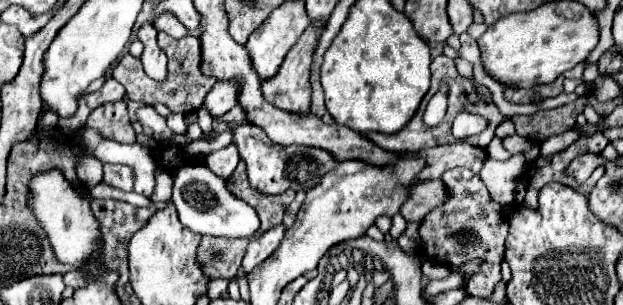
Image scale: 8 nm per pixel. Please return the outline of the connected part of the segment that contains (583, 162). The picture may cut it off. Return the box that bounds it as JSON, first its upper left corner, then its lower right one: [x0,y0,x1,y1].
[566,154,604,182]

